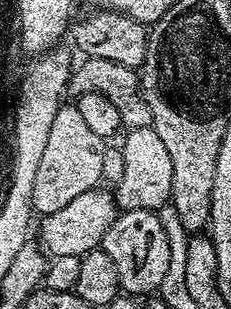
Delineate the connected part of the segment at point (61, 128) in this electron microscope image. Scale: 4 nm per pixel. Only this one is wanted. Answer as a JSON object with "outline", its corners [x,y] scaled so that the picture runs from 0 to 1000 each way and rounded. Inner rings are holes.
{"outline":[[[255,340],[242,375],[225,375],[225,414],[208,414],[208,466],[190,466],[190,505],[173,505],[173,544],[156,544],[156,583],[139,608],[139,660],[152,696],[195,699],[225,686],[260,686],[277,660],[329,647],[346,621],[381,621],[429,599],[442,547],[459,537],[463,463],[416,427],[394,427],[381,398],[346,379],[333,340]]]}

